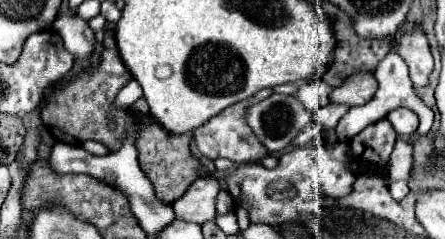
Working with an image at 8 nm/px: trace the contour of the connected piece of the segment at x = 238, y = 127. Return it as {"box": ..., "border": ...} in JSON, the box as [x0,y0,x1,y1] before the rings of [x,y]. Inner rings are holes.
{"box":[194,89,272,163],"border":[[[262,89],[262,91],[258,91],[256,95],[252,95],[250,99],[244,99],[244,101],[238,101],[238,103],[226,107],[224,111],[220,111],[220,113],[214,115],[212,119],[208,119],[204,125],[196,127],[196,131],[194,131],[194,141],[196,141],[198,149],[200,149],[200,153],[202,153],[204,157],[208,157],[208,159],[226,157],[226,159],[230,159],[230,161],[246,161],[246,163],[256,163],[256,161],[260,161],[262,157],[266,157],[268,151],[266,151],[264,145],[260,145],[260,141],[254,137],[252,129],[248,129],[242,113],[244,113],[246,105],[250,105],[250,103],[254,105],[256,101],[262,101],[262,99],[270,97],[270,95],[272,95],[272,89]]]}

